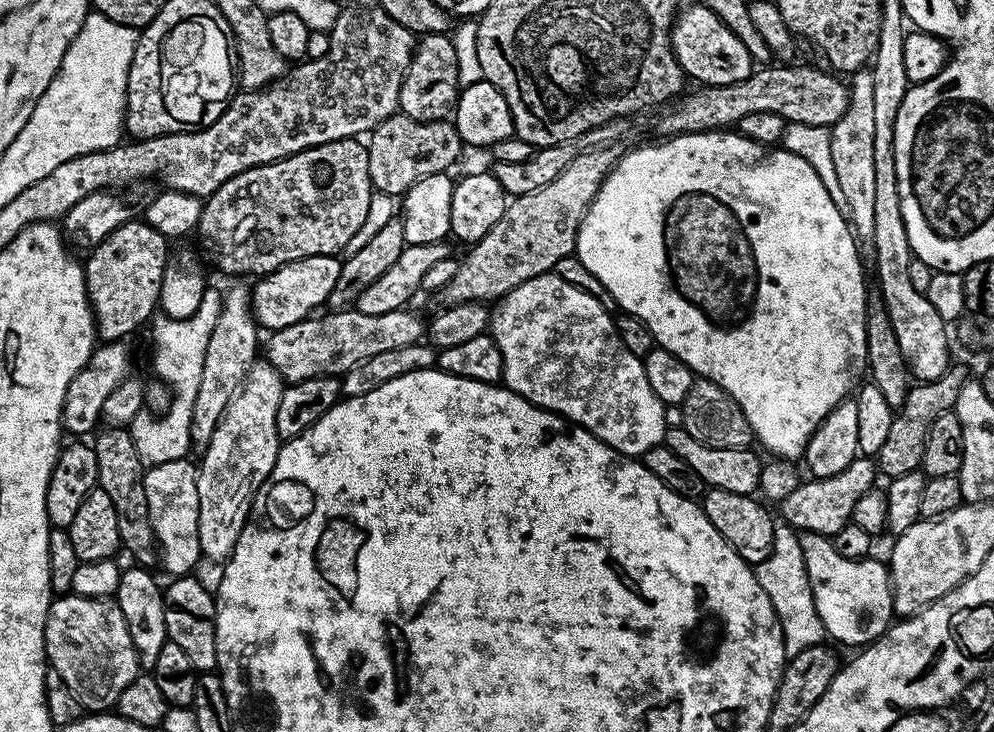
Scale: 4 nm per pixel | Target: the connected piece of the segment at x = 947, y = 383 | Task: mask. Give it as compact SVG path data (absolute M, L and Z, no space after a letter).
M953 363L942 374L942 378L924 383L913 383L906 394L906 402L893 415L890 422L890 435L886 437L880 453L875 456L875 461L881 473L885 472L885 477L901 476L917 471L924 463L924 451L926 450L926 438L930 434L930 426L942 414L953 411L958 402L958 394L962 394L962 386L970 378L970 372L964 364Z

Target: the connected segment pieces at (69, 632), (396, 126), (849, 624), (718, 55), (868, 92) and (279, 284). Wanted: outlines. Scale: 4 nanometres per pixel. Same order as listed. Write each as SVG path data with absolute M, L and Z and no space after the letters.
M64 594L59 598L53 599L52 604L48 607L48 617L46 618L46 630L44 631L44 654L47 663L62 676L62 682L66 682L66 686L70 686L70 690L74 694L74 698L78 698L81 709L87 710L92 714L104 714L109 710L115 709L118 698L122 694L122 690L126 690L126 686L130 686L130 682L134 682L136 676L141 675L140 659L134 650L134 642L130 642L130 630L126 630L126 618L122 618L122 610L117 606L115 599L84 597L75 594Z
M397 114L372 129L367 146L373 189L400 198L410 190L410 186L414 186L414 182L422 182L422 178L430 174L448 172L451 164L460 156L462 141L455 123L448 120L418 122L409 116Z
M800 532L799 538L814 606L825 633L833 636L837 645L860 644L856 646L867 646L883 636L894 620L892 580L888 576L887 563L880 561L879 564L873 558L842 558L842 554L834 550L831 539L822 534Z
M696 2L693 8L686 8L675 17L672 26L672 52L685 77L692 79L693 76L694 79L700 80L696 82L704 86L733 84L750 78L750 74L754 71L754 61L750 50L746 50L746 46L742 46L742 38L738 38L738 34L734 34L734 30L730 30L730 26L726 26L726 22L722 22L722 18L718 18L718 14L714 14L702 2Z
M871 71L851 73L848 109L830 131L830 154L834 157L834 171L838 173L838 186L850 206L847 219L861 241L872 242L875 238L874 197L877 196L877 183L874 182L874 78Z
M311 256L284 264L278 270L259 277L251 285L252 315L261 329L275 330L294 326L294 322L307 320L317 311L316 308L327 305L330 290L338 282L341 261L336 256Z

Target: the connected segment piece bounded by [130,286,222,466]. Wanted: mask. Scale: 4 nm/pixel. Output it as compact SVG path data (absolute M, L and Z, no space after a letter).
M208 286L194 314L181 320L156 314L150 321L152 340L156 343L154 368L158 372L157 379L171 393L173 391L174 396L172 398L171 395L167 406L159 414L145 410L137 414L131 422L130 431L134 438L134 446L138 450L138 458L145 466L183 460L189 455L188 448L193 447L190 438L190 418L194 414L194 398L198 398L198 385L202 382L206 345L210 343L214 322L218 322L221 299L221 289Z

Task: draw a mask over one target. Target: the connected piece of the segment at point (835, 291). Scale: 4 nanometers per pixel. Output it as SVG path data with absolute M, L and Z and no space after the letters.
M736 130L682 134L659 142L661 144L648 144L645 148L625 151L621 155L582 218L574 254L584 263L586 270L590 270L590 274L594 274L594 278L610 290L620 312L642 318L642 322L650 326L650 334L659 347L670 350L670 354L677 356L697 377L722 386L722 390L738 402L750 422L753 437L765 453L768 451L776 458L799 461L816 427L843 400L857 391L862 380L860 375L865 375L868 366L868 298L864 288L864 272L860 269L860 252L856 249L857 237L845 213L840 212L834 198L830 198L814 166L810 166L806 158L798 158L798 154L787 152L782 146L760 144Z

